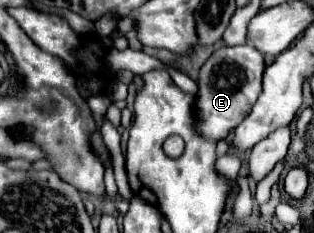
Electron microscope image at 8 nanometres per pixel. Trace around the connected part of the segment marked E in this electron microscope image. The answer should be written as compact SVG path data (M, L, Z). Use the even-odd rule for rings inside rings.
M253 45L221 47L217 49L199 71L199 93L197 93L197 131L211 139L225 139L251 111L253 103L261 93L261 79L265 71L265 59Z

